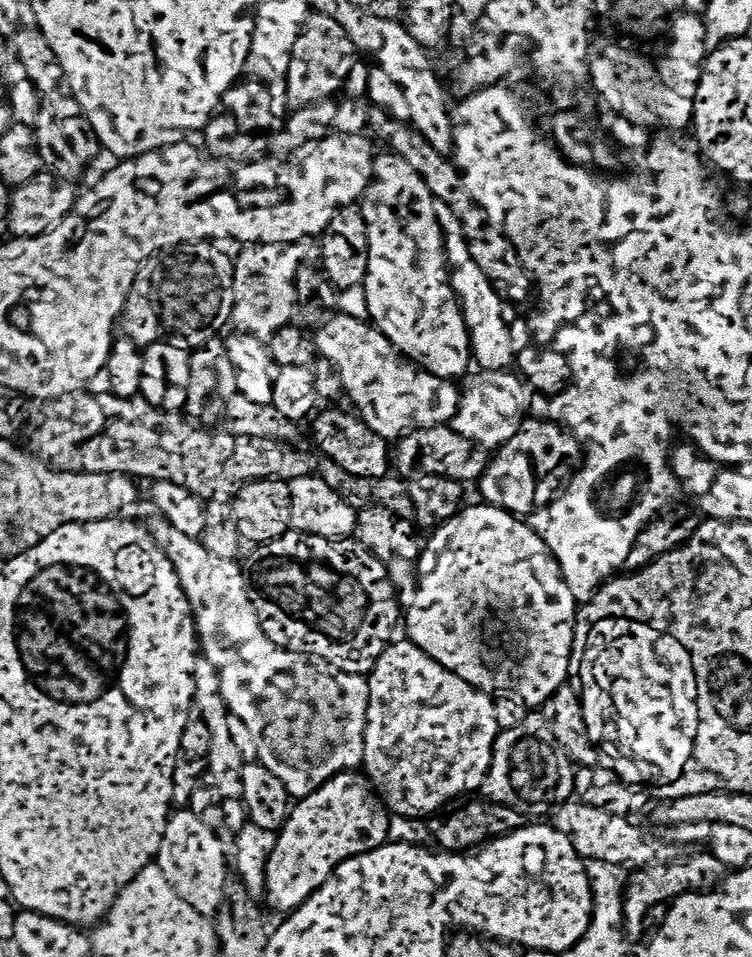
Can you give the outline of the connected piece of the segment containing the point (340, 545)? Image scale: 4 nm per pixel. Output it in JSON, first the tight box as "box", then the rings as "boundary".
{"box":[246,530,402,677],"boundary":[[[289,530],[282,538],[272,540],[268,544],[259,545],[253,552],[256,553],[249,558],[248,564],[246,563],[246,575],[249,579],[248,593],[266,638],[270,638],[270,642],[274,642],[279,648],[285,648],[303,656],[316,656],[319,660],[330,662],[340,672],[367,677],[374,670],[378,658],[382,658],[382,654],[387,650],[388,645],[393,643],[392,631],[395,630],[396,623],[399,620],[401,623],[402,620],[400,601],[397,600],[394,586],[386,574],[386,566],[382,566],[382,562],[378,562],[378,558],[374,558],[374,554],[370,554],[370,550],[363,548],[359,540],[355,538],[331,540],[330,538],[315,536],[309,532],[297,532],[295,530]]]}

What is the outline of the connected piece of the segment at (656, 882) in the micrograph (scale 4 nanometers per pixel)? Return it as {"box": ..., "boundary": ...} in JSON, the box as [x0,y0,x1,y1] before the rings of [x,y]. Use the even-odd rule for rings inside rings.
{"box":[624,850,726,941],"boundary":[[[696,850],[693,856],[681,858],[672,864],[649,864],[646,868],[637,868],[627,877],[624,885],[624,933],[629,941],[636,939],[644,932],[644,923],[648,920],[648,911],[659,904],[671,905],[673,900],[691,892],[710,892],[726,879],[726,869],[714,854],[707,850]]]}

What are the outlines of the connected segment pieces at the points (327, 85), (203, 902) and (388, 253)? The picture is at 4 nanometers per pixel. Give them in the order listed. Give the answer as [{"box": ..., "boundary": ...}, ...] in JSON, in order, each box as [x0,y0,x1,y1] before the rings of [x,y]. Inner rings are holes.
[{"box":[286,12,358,109],"boundary":[[[312,12],[302,26],[302,34],[298,34],[298,42],[294,42],[294,50],[290,55],[286,77],[289,105],[298,109],[333,99],[337,95],[335,92],[347,82],[356,59],[358,53],[350,34],[346,34],[346,30],[338,26],[334,18],[328,18],[321,12]]]},{"box":[158,810,230,918],"boundary":[[[176,810],[169,815],[158,857],[162,874],[166,874],[166,882],[174,886],[177,898],[194,906],[200,916],[209,918],[215,917],[222,906],[224,886],[230,878],[230,860],[224,857],[224,844],[218,837],[218,832],[206,826],[193,812]]]},{"box":[362,150,474,382],"boundary":[[[391,150],[385,151],[385,153],[385,156],[377,155],[375,159],[373,159],[372,181],[368,183],[368,189],[365,190],[362,201],[362,211],[366,218],[366,230],[370,238],[370,266],[368,267],[368,273],[363,282],[366,302],[369,306],[368,320],[375,324],[376,329],[394,345],[401,357],[407,358],[411,363],[423,368],[425,372],[434,374],[438,378],[456,382],[459,381],[459,376],[465,375],[464,377],[467,377],[469,375],[468,367],[472,368],[474,364],[473,351],[471,334],[464,321],[463,310],[460,308],[455,290],[452,289],[452,284],[449,280],[449,266],[444,247],[443,230],[440,229],[438,215],[435,213],[435,204],[437,201],[430,194],[430,190],[422,178],[422,174],[418,174],[418,170],[414,170],[414,166],[410,166],[410,162],[406,162],[406,158],[396,155],[396,153]]]}]

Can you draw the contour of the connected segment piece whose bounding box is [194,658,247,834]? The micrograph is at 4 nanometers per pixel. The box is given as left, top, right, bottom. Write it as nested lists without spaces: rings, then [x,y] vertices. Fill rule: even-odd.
[[[200,658],[197,659],[194,666],[194,708],[195,711],[202,714],[202,718],[206,718],[206,726],[210,726],[210,762],[208,763],[209,777],[213,780],[215,788],[223,801],[221,803],[224,810],[224,828],[230,831],[230,834],[237,834],[247,824],[247,812],[244,803],[239,799],[241,770],[244,765],[244,759],[241,751],[237,749],[233,739],[230,737],[227,720],[230,715],[228,703],[224,701],[222,694],[222,682],[218,670],[214,670],[214,662]]]

